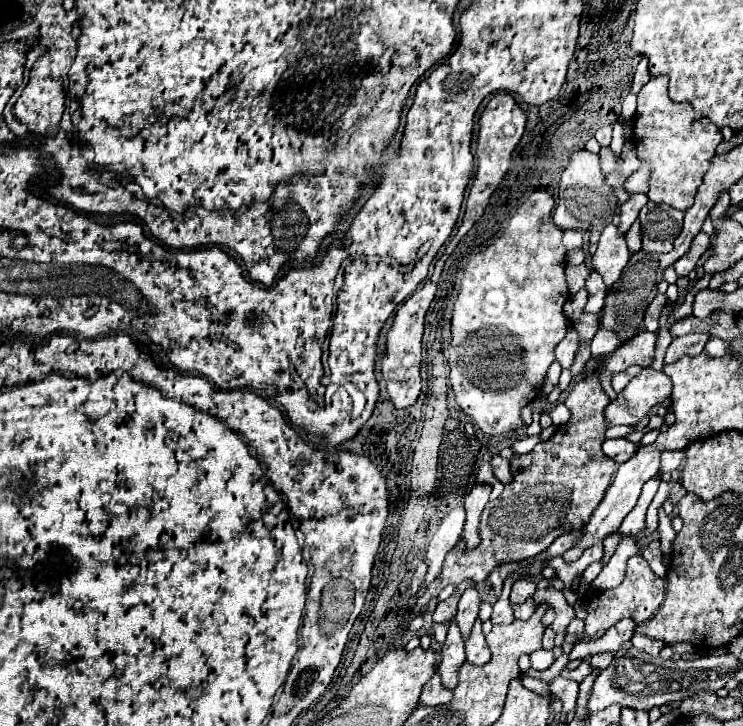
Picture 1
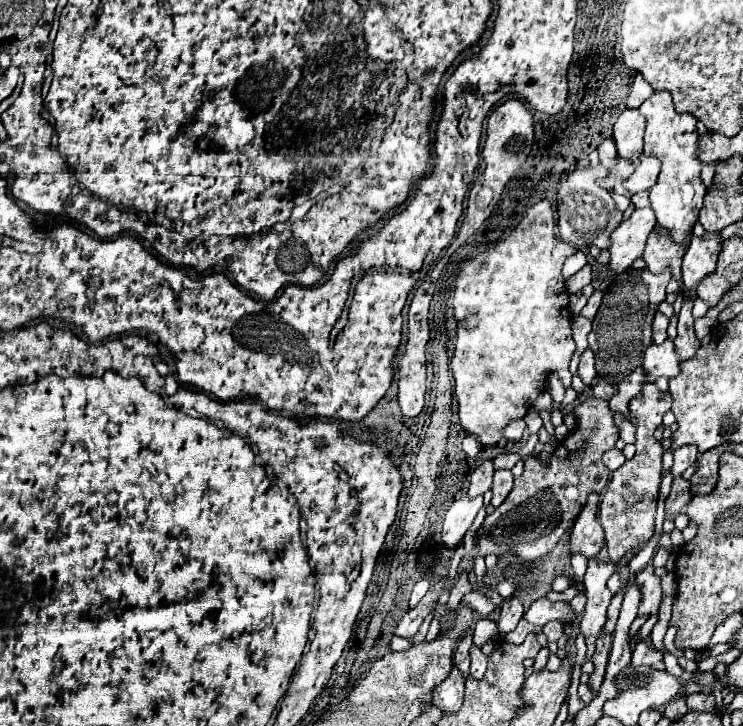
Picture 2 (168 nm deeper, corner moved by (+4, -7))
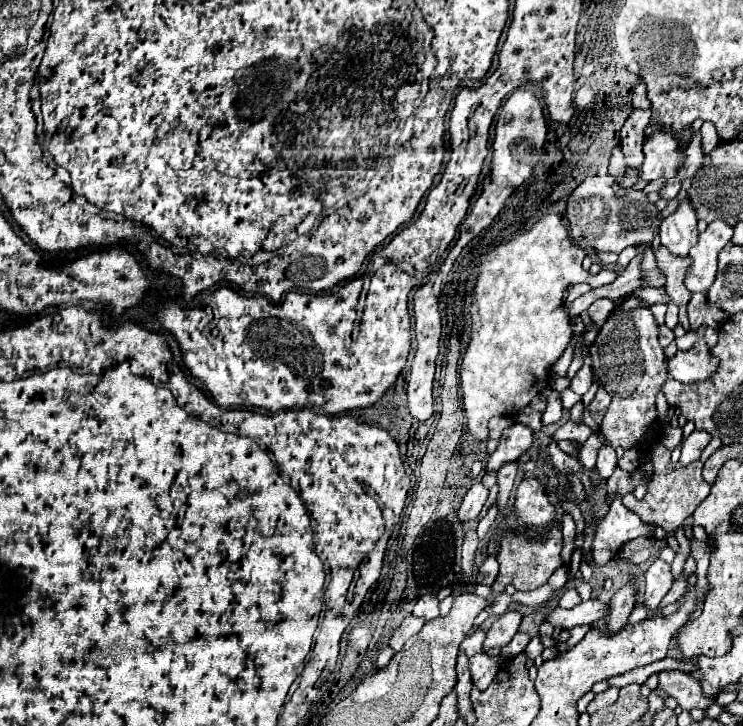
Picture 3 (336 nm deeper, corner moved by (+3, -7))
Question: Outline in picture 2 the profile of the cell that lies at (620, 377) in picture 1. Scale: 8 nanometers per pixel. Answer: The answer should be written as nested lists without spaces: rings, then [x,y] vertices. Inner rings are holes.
[[[599,380],[599,382],[593,386],[593,396],[595,396],[595,398],[603,398],[603,400],[611,400],[611,398],[615,396],[615,386],[611,386],[609,382]]]

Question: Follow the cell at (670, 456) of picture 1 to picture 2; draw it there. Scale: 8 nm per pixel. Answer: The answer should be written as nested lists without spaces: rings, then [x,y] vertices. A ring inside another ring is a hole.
[[[681,446],[681,448],[677,448],[677,450],[673,452],[673,460],[675,460],[675,462],[673,462],[673,468],[671,468],[673,478],[681,476],[689,466],[695,464],[697,458],[699,458],[699,452],[697,452],[695,446]]]

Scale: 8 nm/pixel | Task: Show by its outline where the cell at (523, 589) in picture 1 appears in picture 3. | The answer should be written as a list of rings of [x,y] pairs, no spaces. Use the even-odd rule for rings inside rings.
[[[508,610],[504,616],[500,616],[498,620],[492,622],[492,626],[486,630],[486,640],[484,640],[484,652],[492,650],[492,648],[502,648],[506,646],[514,634],[518,632],[522,614],[516,610]]]

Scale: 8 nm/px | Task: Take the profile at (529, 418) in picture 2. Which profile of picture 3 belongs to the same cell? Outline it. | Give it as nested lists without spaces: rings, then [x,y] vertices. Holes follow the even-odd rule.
[[[551,389],[551,392],[547,397],[546,410],[541,419],[542,426],[557,422],[562,417],[562,411],[561,393]]]

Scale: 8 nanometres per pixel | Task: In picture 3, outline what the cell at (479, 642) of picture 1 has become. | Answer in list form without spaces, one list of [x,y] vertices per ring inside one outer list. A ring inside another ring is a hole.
[[[480,652],[470,658],[470,672],[472,672],[474,686],[478,690],[486,690],[498,674],[498,660],[488,656],[486,652]]]

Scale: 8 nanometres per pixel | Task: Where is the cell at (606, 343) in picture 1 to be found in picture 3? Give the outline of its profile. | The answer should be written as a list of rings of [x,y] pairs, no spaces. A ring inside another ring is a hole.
[[[586,362],[580,370],[578,370],[578,374],[574,376],[574,380],[570,382],[570,388],[578,394],[578,396],[584,396],[588,390],[590,390],[590,386],[592,386],[592,380],[594,380],[594,374],[592,374],[592,368],[590,368],[590,364]]]

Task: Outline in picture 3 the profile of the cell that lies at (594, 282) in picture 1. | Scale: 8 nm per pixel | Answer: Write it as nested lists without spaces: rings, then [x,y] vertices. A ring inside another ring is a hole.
[[[602,298],[602,300],[596,300],[596,302],[588,308],[588,314],[590,314],[590,318],[596,322],[596,326],[604,326],[604,322],[608,320],[608,314],[612,314],[614,308],[616,308],[616,302],[614,302],[614,300]]]

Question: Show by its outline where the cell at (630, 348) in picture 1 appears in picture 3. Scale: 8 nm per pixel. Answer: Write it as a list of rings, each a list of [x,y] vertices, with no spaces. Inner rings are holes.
[[[701,326],[697,330],[698,342],[686,350],[678,352],[674,358],[668,360],[668,372],[674,380],[692,384],[692,382],[702,382],[706,380],[712,372],[716,372],[718,358],[712,356],[708,344],[704,339],[707,326]]]

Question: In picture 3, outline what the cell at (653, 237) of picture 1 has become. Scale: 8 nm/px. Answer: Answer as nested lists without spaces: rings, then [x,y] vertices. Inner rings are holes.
[[[660,246],[656,250],[656,262],[660,266],[660,270],[666,274],[666,292],[670,294],[672,302],[676,302],[680,306],[680,324],[684,326],[684,330],[688,332],[688,316],[686,316],[686,306],[688,306],[688,298],[692,296],[688,292],[688,288],[684,286],[684,278],[686,272],[692,264],[692,260],[686,256],[672,256],[664,246]]]

